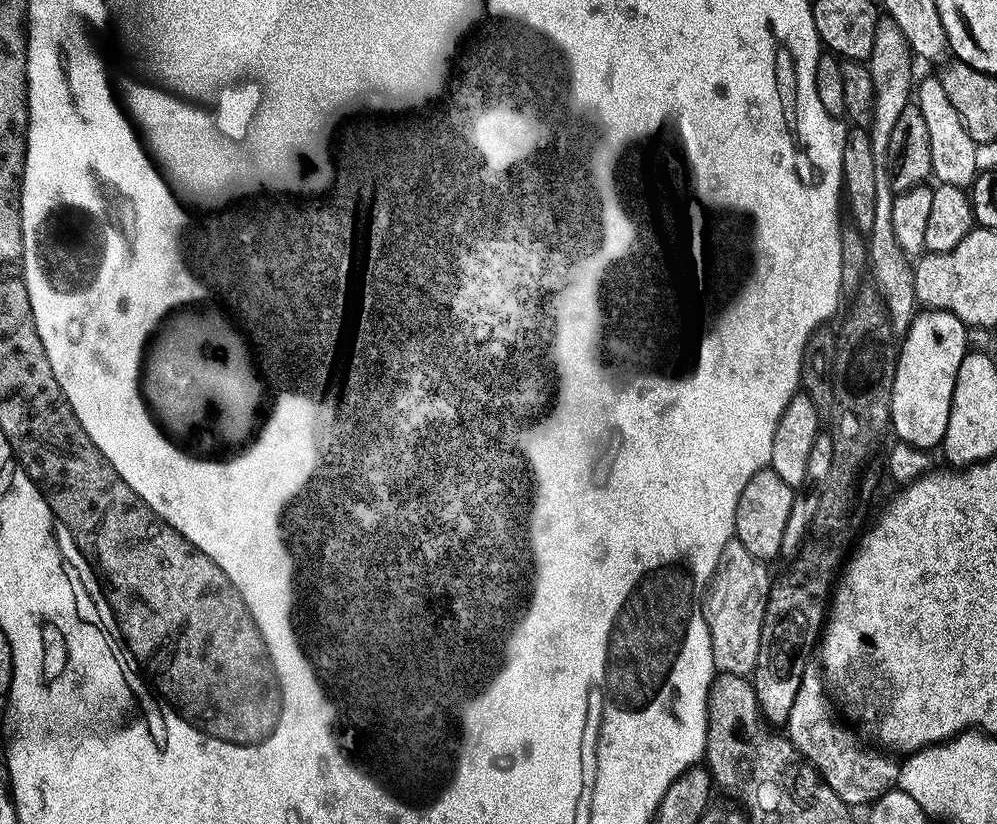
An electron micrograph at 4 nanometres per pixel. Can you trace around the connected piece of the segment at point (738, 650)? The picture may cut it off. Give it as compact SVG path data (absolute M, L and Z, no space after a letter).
M733 538L726 542L726 546L722 546L722 558L718 558L718 566L708 581L708 590L702 601L717 673L746 677L753 675L758 662L768 592L773 585L768 568L765 561L750 554L738 539Z

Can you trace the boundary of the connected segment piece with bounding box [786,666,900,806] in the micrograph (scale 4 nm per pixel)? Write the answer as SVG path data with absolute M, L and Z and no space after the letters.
M808 666L804 672L790 709L786 735L804 759L816 767L816 773L824 779L826 786L850 806L871 806L880 796L897 787L900 770L897 757L879 747L869 746L847 723L837 719L819 667Z

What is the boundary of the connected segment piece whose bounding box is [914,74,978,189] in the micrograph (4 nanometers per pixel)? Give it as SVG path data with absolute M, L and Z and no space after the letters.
M932 74L924 81L919 81L914 92L914 104L922 110L922 119L926 122L926 131L930 133L930 162L932 176L939 183L949 184L967 189L978 175L976 167L976 143L970 134L966 134L966 126L962 126L962 118L958 118L958 110L950 102L946 90L942 90L939 75Z

